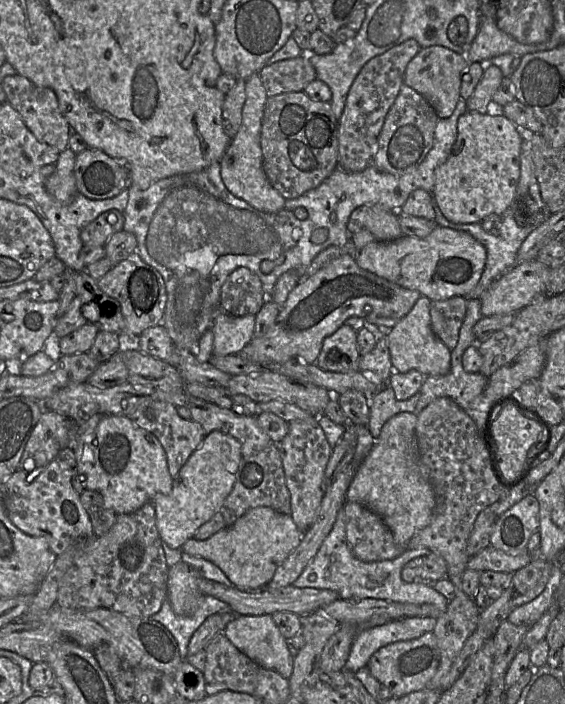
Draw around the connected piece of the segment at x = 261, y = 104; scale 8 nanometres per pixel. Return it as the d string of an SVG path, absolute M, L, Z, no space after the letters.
M252 74L245 81L245 91L246 101L242 109L241 125L220 160L221 178L229 192L237 198L259 211L275 214L284 209L286 199L274 189L263 170L261 128L268 96L259 74Z

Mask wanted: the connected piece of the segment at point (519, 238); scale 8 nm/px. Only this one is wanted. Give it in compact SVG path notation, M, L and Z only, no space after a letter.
M510 207L502 215L503 220L496 235L485 232L479 223L454 225L454 230L469 233L486 249L486 262L481 277L475 288L464 296L467 301L479 298L496 278L518 264L518 250L535 229L531 226L519 226Z

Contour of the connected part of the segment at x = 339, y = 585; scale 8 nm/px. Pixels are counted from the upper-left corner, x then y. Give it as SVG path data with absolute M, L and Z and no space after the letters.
M341 508L330 533L323 541L318 552L292 585L298 588L333 590L338 593L341 599L346 600L376 598L401 603L428 603L434 604L445 611L449 601L433 588L433 582L436 581L415 577L413 582L405 582L401 577L402 569L406 563L417 557L427 556L430 553L431 550L428 548L416 548L405 549L402 554L391 560L363 562L357 559L347 541L344 508Z

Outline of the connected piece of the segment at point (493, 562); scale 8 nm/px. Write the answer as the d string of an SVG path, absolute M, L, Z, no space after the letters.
M488 546L470 557L467 569L499 571L513 574L532 561L528 550L519 554L507 554L501 549Z

